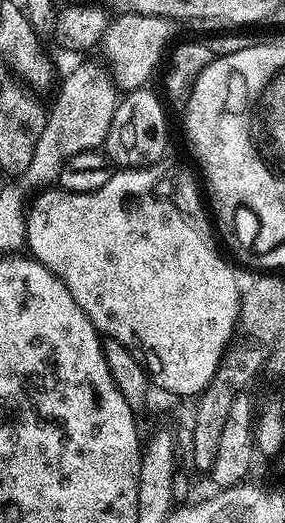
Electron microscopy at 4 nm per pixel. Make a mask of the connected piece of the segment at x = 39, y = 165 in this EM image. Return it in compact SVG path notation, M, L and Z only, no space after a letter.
M103 61L78 63L65 76L52 106L50 102L47 107L46 128L42 128L42 136L38 136L30 168L19 175L18 182L24 186L36 186L35 188L51 187L59 179L62 164L66 164L70 156L78 156L78 152L83 150L100 150L110 132L117 101L117 82L111 69Z

